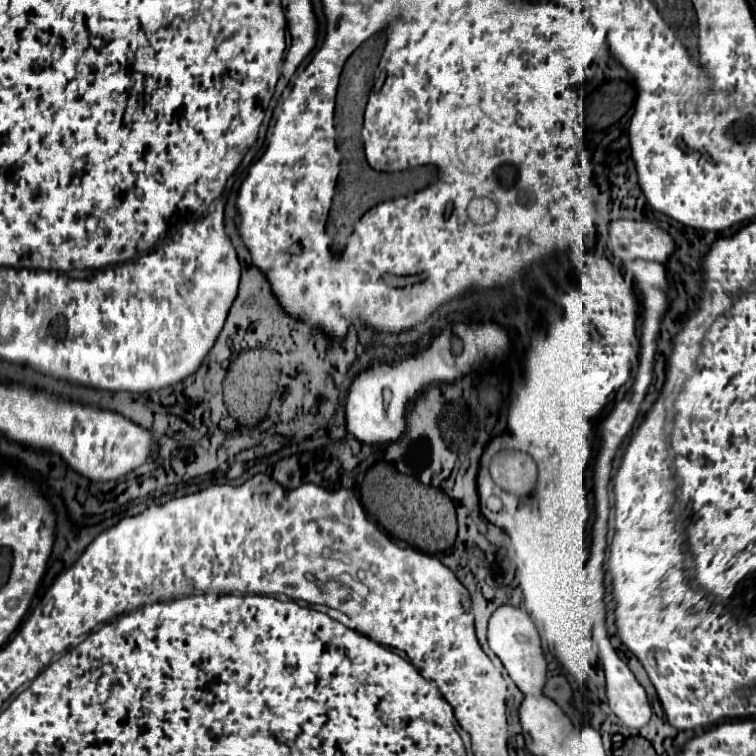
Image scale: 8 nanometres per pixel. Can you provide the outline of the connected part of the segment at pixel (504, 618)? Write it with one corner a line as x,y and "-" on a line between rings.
501,606
499,610
495,610
495,614
489,620
487,638
489,638
489,648
503,662
505,670
509,672
517,688
523,692
523,696
533,696
533,694
543,692
545,676
547,676
547,662
543,656
537,628
525,610
513,608
513,606

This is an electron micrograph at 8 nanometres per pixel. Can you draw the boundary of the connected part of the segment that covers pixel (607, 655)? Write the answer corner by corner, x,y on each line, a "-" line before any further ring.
597,622
593,626
593,640
599,648
599,658
601,658
601,666
603,666
603,672
605,672
605,680
607,680
607,698
609,698
609,706
613,710
613,714
619,718
619,722
627,728
633,728
633,730
639,730
641,726
645,726
651,718
651,706
649,706
649,700
647,700
647,694
643,690
643,686
635,680
633,672
629,670
629,666
619,658
619,654
615,652
615,648
611,646
609,642
609,636
607,636
607,628
603,622

